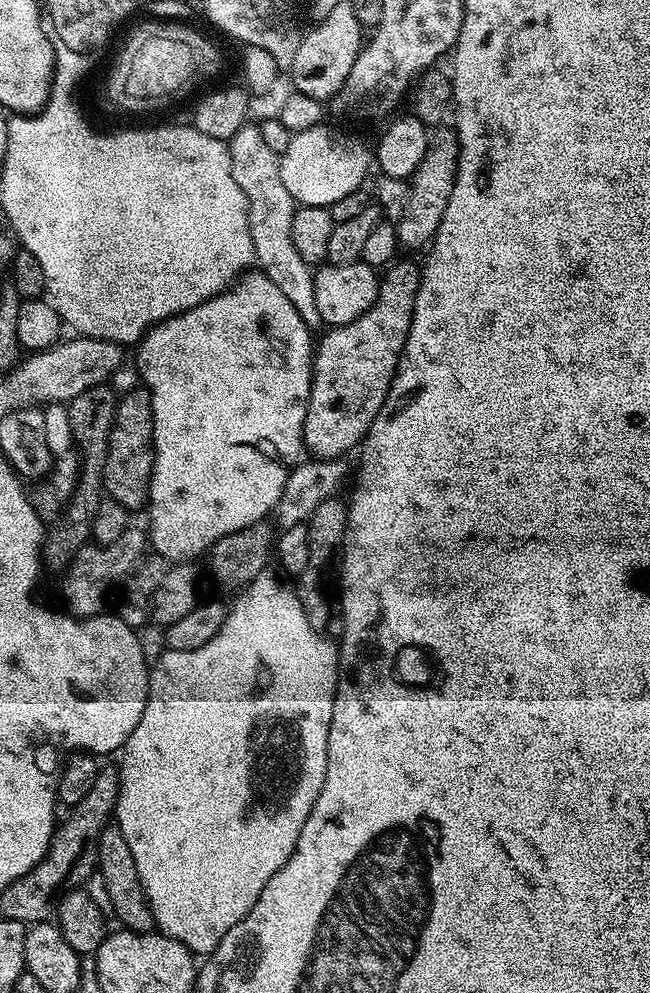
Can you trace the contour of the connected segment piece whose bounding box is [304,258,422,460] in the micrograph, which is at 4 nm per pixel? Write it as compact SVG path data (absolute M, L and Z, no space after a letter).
M397 259L384 272L385 276L383 273L374 306L370 306L370 310L366 310L366 314L362 314L354 322L329 327L328 333L321 340L319 337L314 348L312 389L304 423L304 447L313 457L322 460L347 457L347 452L363 441L374 418L378 418L378 410L382 410L392 379L396 377L396 367L410 334L410 322L414 322L414 302L418 298L421 271L421 265L417 261L415 264L412 260Z

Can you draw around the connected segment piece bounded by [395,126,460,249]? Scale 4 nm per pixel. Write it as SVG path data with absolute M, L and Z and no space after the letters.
M440 126L429 135L425 157L410 177L408 201L404 203L401 220L395 221L397 238L404 248L420 248L431 244L432 236L438 230L438 222L442 222L442 214L446 210L446 202L450 202L450 190L454 190L460 143L455 131L448 126Z

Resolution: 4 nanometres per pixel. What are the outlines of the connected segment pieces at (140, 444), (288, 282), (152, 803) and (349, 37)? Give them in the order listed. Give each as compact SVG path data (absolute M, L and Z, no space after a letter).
M137 386L119 397L104 467L104 492L129 510L143 509L148 502L152 467L156 457L152 399L147 388Z
M252 122L243 124L227 141L227 145L234 182L242 186L242 194L246 194L248 199L248 221L255 263L282 290L282 294L290 298L290 304L298 310L309 330L316 330L316 327L321 327L322 321L318 302L314 300L314 272L294 246L291 226L298 205L290 190L286 190L286 182L282 182L281 153L270 150L270 142L266 142L260 127Z
M271 575L268 580L261 580L260 577L257 577L256 580L252 580L245 585L237 596L240 597L233 602L232 608L230 604L230 607L227 609L224 624L218 630L218 634L214 634L214 638L210 638L210 642L206 642L206 646L198 646L198 650L182 650L181 652L165 651L165 656L157 664L154 664L148 678L148 701L142 710L142 718L138 722L138 726L134 726L134 730L130 734L128 741L124 743L122 749L122 755L124 757L121 758L120 764L118 763L120 798L116 805L114 816L118 821L118 827L122 830L122 838L126 838L126 846L130 846L130 854L134 854L134 866L138 866L138 878L142 878L142 886L146 890L146 898L150 902L152 913L156 919L156 928L163 935L172 936L174 939L182 942L194 954L201 954L200 952L204 952L203 954L211 954L220 945L222 938L226 938L228 931L239 920L246 918L246 914L254 906L254 902L258 902L258 894L262 894L266 882L270 878L274 878L274 874L278 874L278 870L282 870L282 866L286 866L286 862L296 853L298 834L302 830L302 826L306 826L306 818L310 818L310 810L314 810L314 802L318 802L318 794L324 789L326 766L328 765L330 718L334 714L336 682L340 678L340 654L337 645L333 641L331 644L326 638L327 635L316 632L314 626L310 626L310 622L304 613L304 605L301 597L299 595L296 597L286 585L279 584L279 579L275 575Z
M341 2L334 6L334 10L326 14L323 19L316 25L317 28L312 28L303 33L300 45L298 46L298 54L294 54L294 62L290 69L292 75L291 87L302 94L310 94L310 98L321 102L331 101L332 97L338 94L339 88L346 82L346 76L350 74L350 70L354 67L355 59L360 54L362 47L362 36L360 40L360 31L362 25L356 16L356 11L351 6L351 3Z

